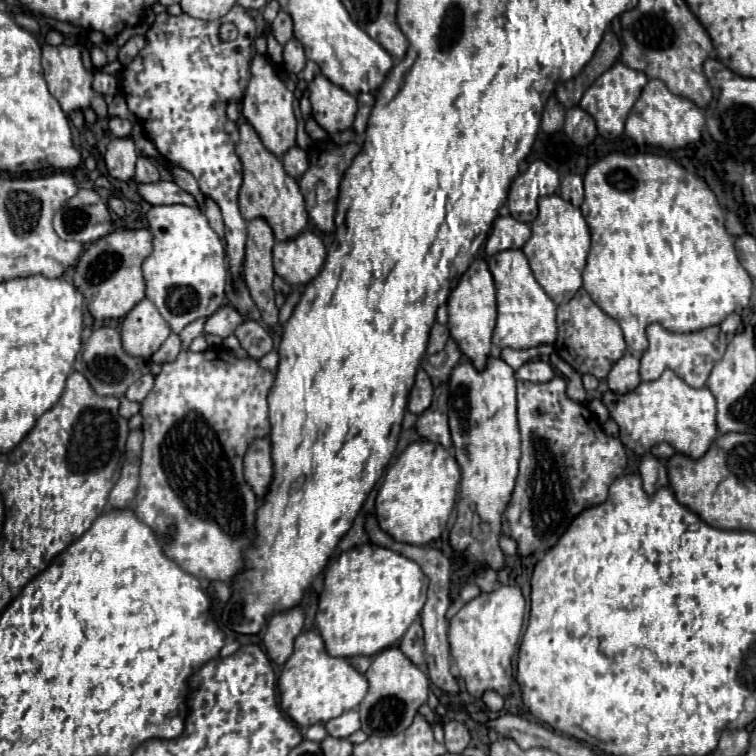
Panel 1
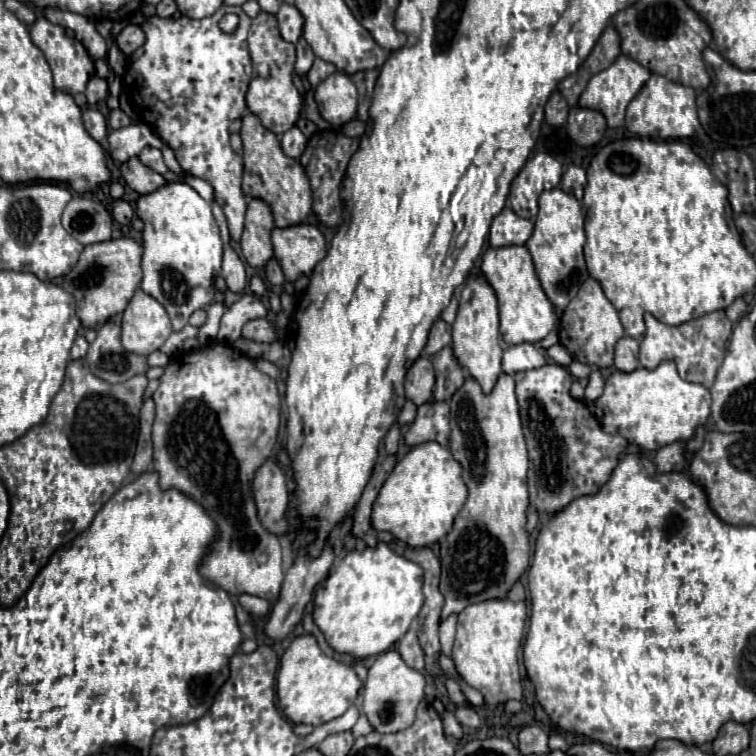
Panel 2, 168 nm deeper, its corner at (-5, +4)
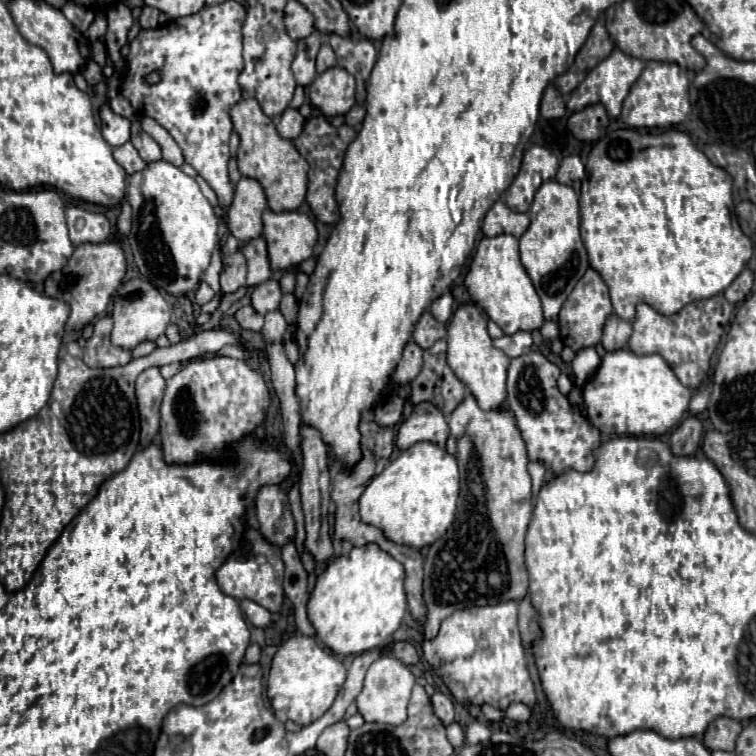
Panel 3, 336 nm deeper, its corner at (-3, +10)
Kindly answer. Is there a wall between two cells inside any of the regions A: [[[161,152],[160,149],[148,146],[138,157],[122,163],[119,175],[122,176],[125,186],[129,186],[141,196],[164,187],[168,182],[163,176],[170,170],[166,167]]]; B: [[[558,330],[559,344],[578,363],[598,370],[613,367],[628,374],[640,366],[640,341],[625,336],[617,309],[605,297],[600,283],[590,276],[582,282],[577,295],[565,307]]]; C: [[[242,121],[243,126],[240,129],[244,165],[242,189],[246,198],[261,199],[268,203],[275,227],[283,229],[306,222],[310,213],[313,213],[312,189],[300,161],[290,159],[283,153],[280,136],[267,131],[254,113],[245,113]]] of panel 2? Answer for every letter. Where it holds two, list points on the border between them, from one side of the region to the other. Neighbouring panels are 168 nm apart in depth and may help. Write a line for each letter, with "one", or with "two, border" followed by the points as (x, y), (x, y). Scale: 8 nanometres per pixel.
A: two, border (138, 157), (145, 165), (163, 175)
B: two, border (624, 336), (614, 347), (613, 366)
C: one

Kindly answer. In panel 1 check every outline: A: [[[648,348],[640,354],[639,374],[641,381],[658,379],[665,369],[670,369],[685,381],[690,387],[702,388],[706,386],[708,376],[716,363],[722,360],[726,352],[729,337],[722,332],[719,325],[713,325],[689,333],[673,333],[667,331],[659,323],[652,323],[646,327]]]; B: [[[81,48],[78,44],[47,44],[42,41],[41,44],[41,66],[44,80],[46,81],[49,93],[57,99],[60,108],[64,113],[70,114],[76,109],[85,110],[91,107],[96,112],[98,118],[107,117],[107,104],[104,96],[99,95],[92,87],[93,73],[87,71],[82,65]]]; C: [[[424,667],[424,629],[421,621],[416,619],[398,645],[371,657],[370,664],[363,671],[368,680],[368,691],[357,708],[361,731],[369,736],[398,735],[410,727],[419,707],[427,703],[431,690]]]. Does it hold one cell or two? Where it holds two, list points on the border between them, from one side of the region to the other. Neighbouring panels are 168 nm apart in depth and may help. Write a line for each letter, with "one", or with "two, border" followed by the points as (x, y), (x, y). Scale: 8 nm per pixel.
A: one
B: one
C: two, border (398, 645), (409, 658), (421, 668)

